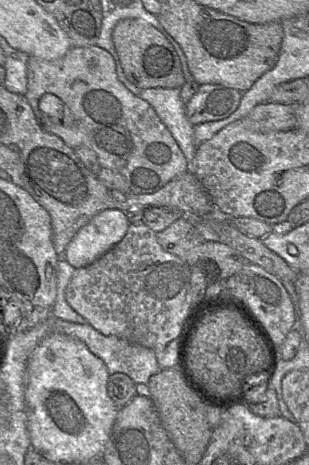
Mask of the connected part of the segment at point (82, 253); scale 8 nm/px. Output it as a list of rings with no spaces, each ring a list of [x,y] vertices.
[[[119,209],[99,212],[76,233],[64,258],[75,269],[92,264],[125,237],[129,225],[126,214]]]

